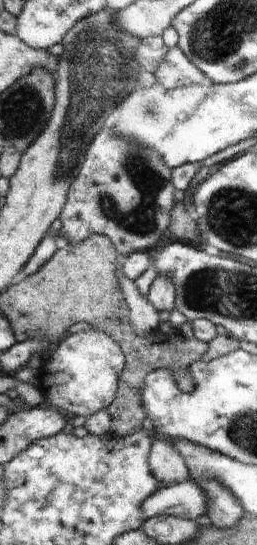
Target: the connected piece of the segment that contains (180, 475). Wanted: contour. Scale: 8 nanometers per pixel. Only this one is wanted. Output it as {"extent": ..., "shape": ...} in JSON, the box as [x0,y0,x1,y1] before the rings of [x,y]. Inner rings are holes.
{"extent":[149,436,190,485],"shape":[[[155,436],[149,459],[153,473],[162,485],[178,484],[190,479],[186,461],[178,453],[178,449],[174,449],[172,442],[168,437]]]}

